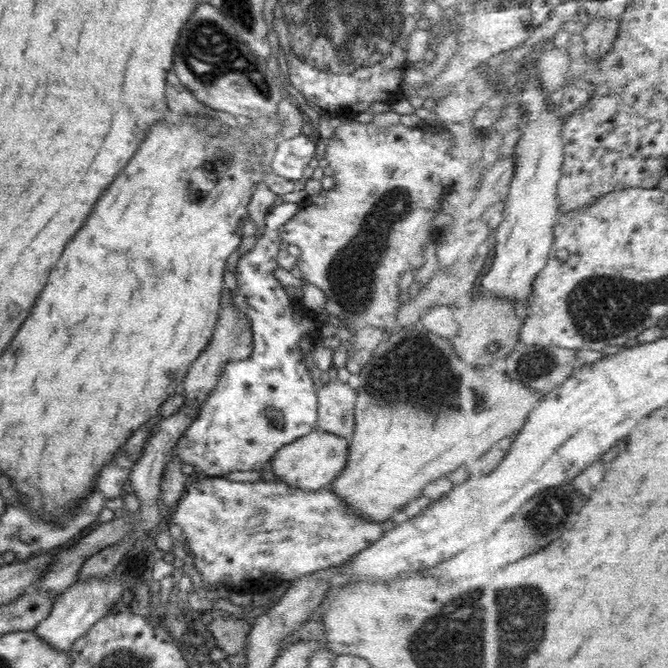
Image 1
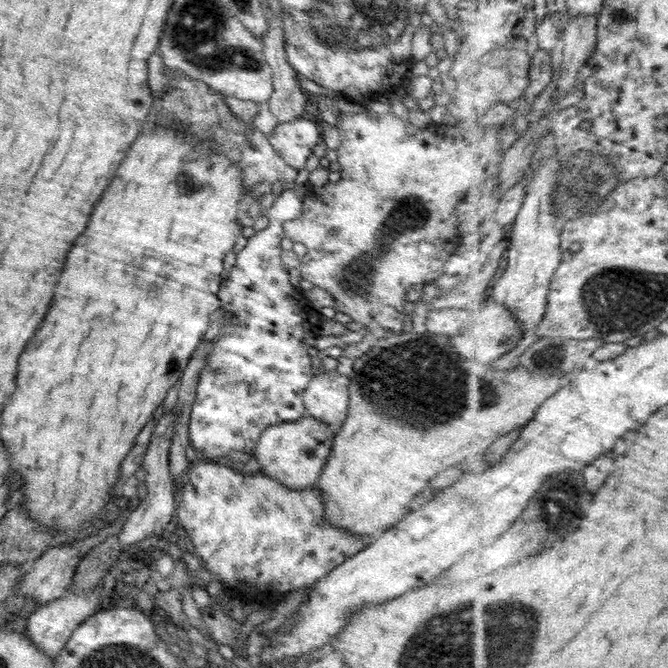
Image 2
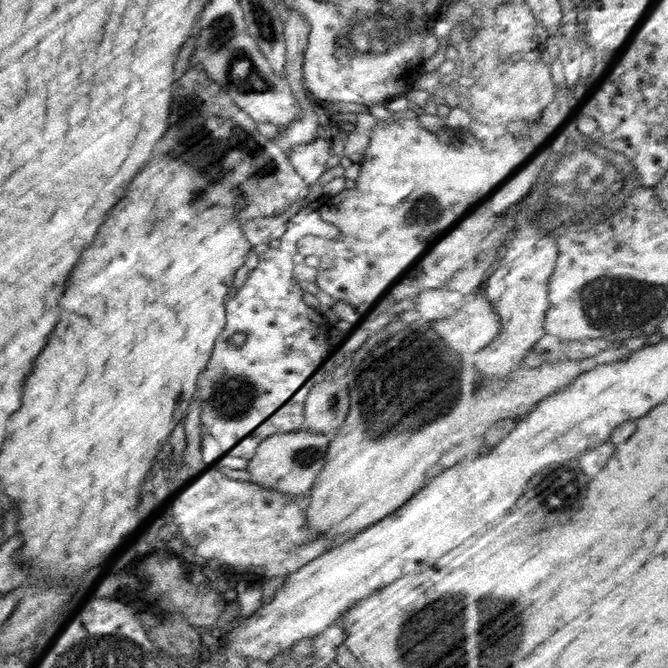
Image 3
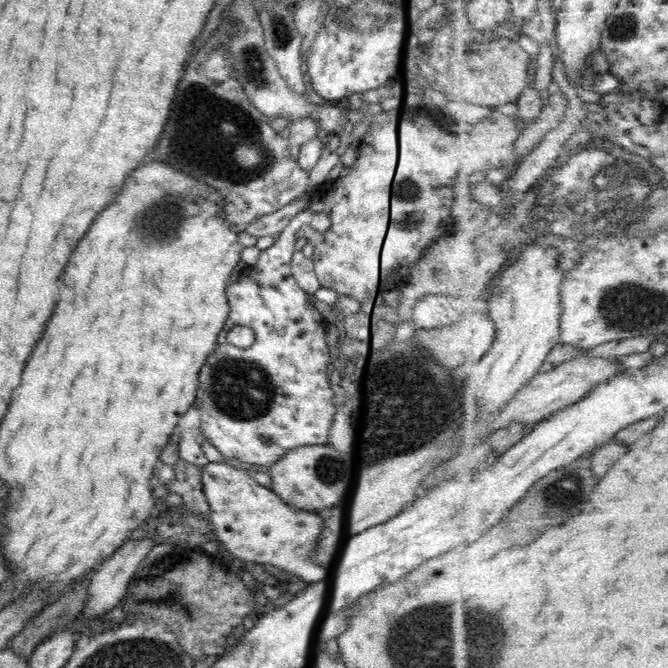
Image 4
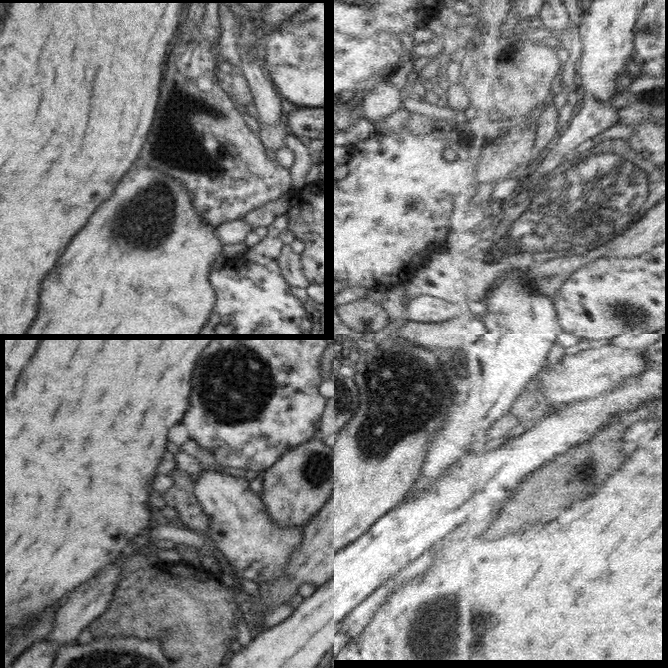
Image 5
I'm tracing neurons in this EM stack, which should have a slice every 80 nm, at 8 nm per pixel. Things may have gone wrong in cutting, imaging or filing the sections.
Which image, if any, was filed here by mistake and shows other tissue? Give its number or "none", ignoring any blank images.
none

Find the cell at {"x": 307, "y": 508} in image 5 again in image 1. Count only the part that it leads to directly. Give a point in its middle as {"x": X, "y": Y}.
{"x": 311, "y": 462}

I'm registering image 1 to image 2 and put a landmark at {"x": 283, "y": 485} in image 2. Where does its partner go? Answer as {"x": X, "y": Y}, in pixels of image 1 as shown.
{"x": 290, "y": 494}

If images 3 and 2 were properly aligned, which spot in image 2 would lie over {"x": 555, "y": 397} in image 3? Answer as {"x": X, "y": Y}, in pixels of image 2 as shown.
{"x": 565, "y": 400}

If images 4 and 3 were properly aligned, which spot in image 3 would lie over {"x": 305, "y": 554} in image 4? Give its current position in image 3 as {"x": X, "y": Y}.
{"x": 275, "y": 549}

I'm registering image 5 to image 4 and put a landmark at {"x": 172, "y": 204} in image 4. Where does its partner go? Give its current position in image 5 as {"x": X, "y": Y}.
{"x": 160, "y": 198}

